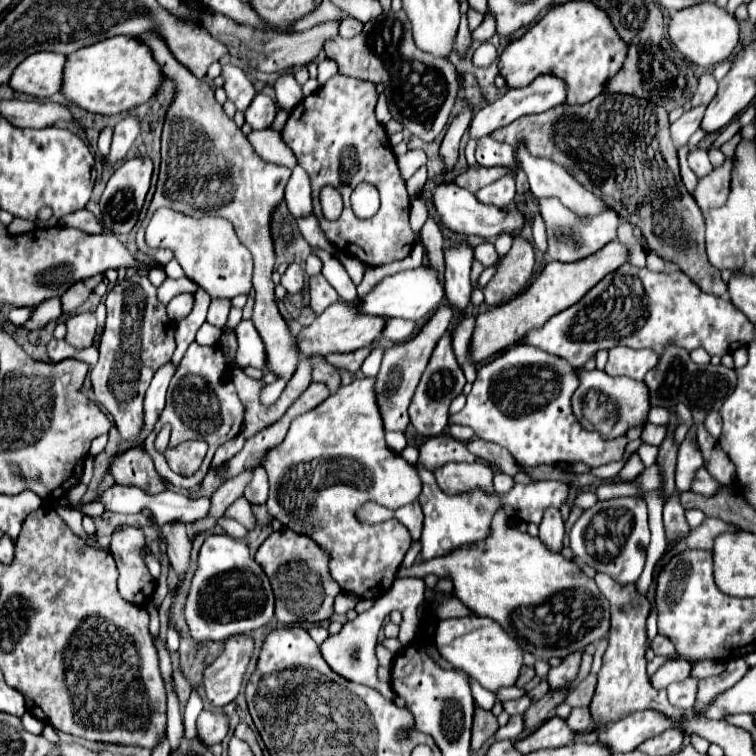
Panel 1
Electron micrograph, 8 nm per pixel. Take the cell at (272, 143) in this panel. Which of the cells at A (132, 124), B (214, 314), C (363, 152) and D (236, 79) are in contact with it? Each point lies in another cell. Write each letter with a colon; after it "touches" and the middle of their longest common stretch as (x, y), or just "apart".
A: apart
B: apart
C: touches (289, 147)
D: apart

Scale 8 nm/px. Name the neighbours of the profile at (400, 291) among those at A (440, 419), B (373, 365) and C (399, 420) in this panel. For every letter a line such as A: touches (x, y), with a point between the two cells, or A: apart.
A: apart
B: apart
C: touches (431, 314)

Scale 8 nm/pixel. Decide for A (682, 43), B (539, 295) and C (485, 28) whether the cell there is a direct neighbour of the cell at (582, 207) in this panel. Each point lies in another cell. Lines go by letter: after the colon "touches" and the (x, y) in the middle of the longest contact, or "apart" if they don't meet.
A: apart
B: apart
C: apart

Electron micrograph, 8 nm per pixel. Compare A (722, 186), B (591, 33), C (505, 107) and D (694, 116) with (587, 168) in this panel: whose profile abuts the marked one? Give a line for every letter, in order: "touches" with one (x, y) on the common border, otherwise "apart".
A: touches (696, 203)
B: touches (583, 103)
C: touches (526, 115)
D: touches (671, 136)

